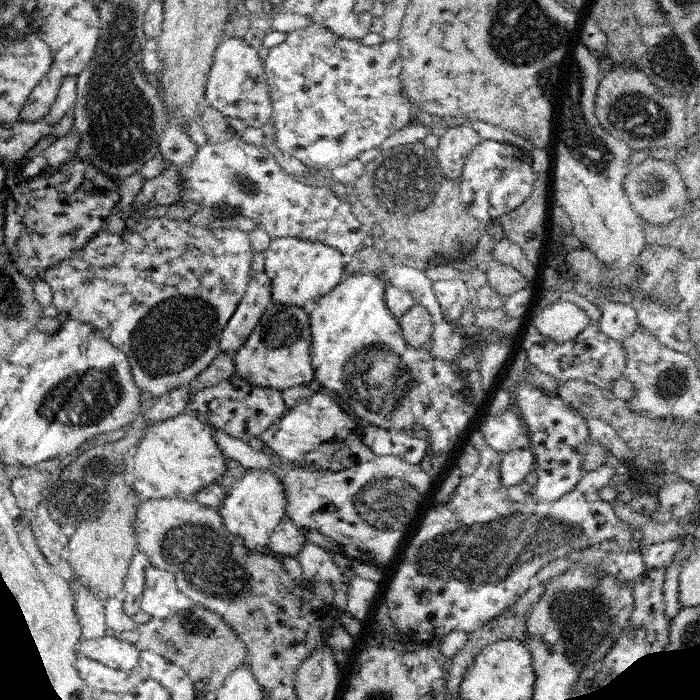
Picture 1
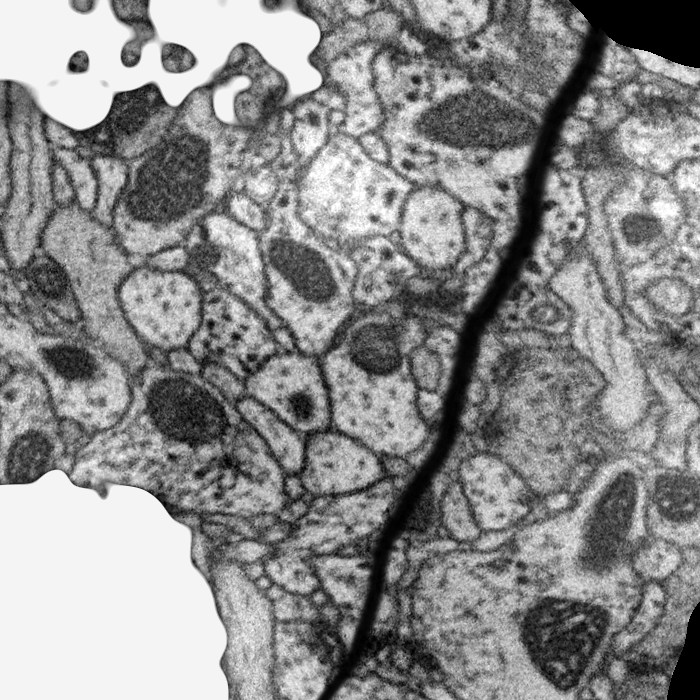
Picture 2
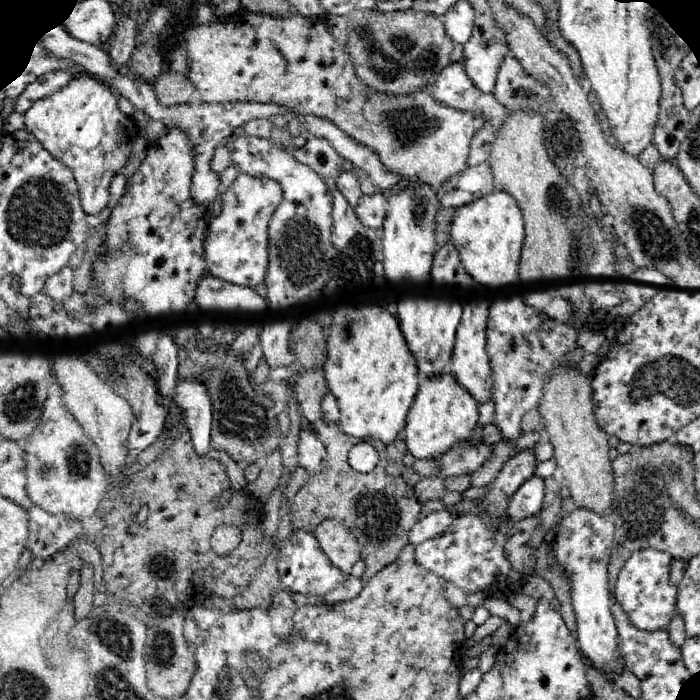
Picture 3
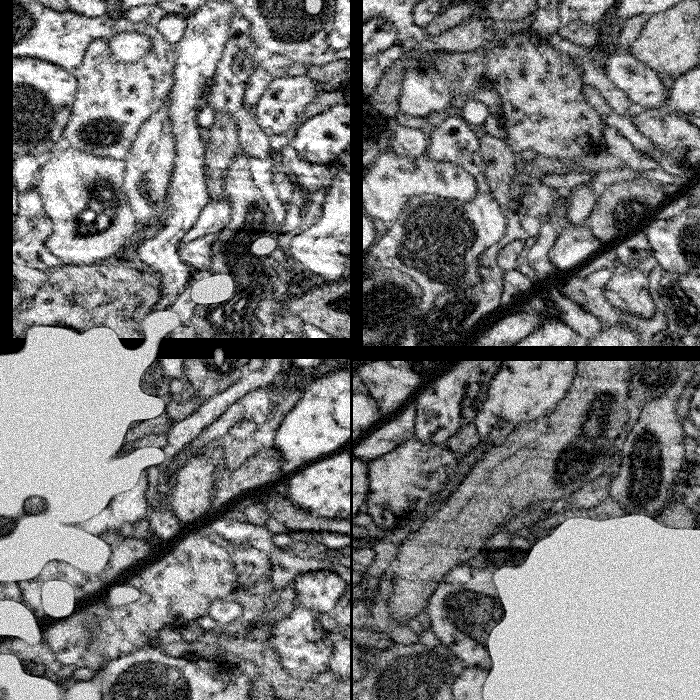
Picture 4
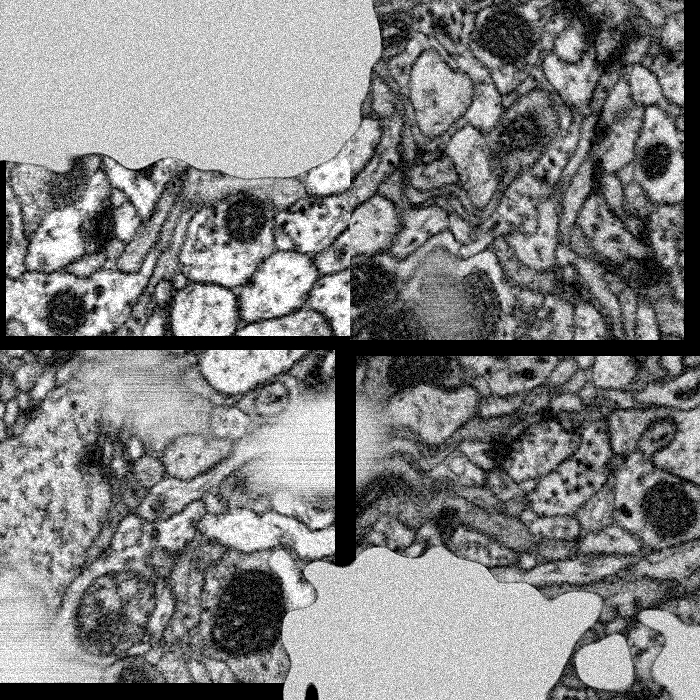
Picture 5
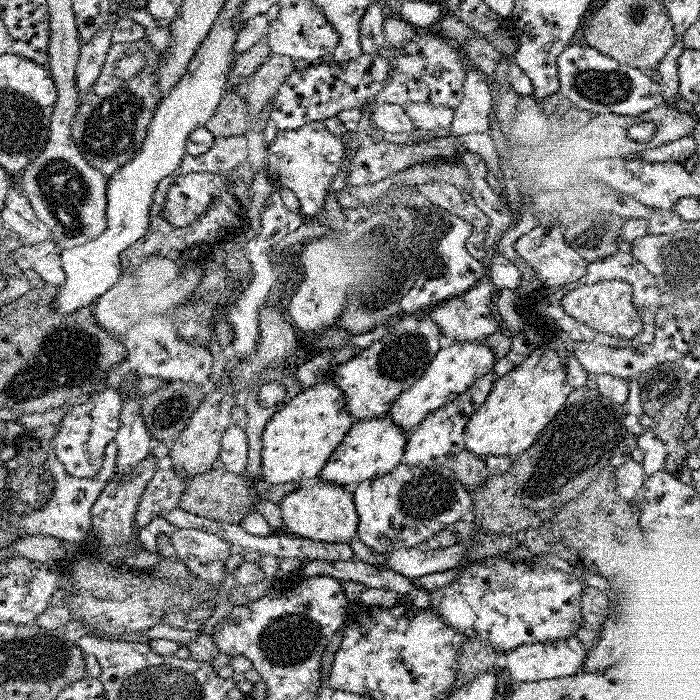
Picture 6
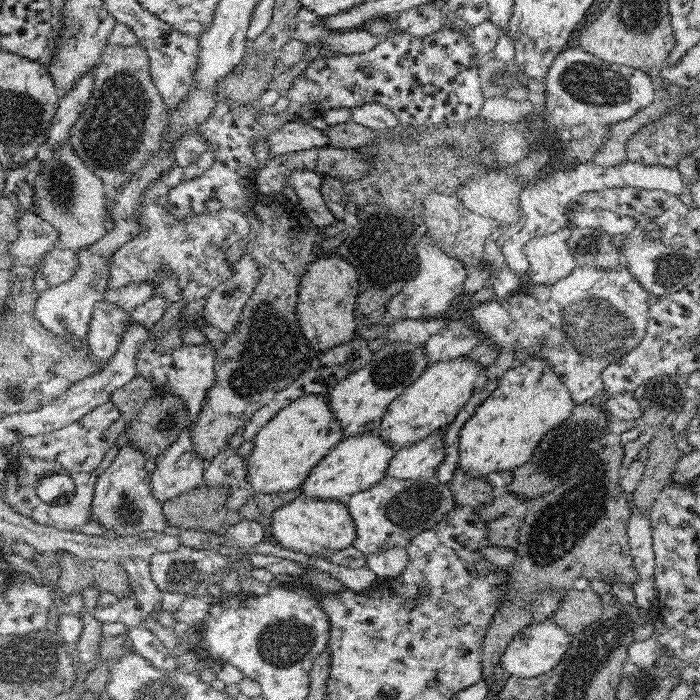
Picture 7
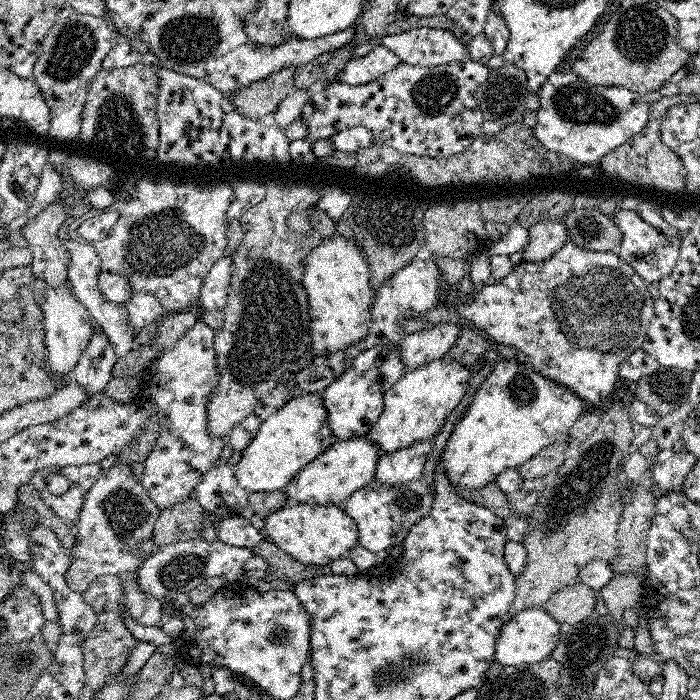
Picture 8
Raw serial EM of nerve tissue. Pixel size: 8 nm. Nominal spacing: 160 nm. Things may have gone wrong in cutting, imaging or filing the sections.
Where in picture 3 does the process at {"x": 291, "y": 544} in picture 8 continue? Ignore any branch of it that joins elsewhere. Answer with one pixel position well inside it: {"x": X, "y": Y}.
{"x": 443, "y": 412}

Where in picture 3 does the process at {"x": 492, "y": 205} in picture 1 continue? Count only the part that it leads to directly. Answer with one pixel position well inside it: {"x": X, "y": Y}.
{"x": 303, "y": 564}

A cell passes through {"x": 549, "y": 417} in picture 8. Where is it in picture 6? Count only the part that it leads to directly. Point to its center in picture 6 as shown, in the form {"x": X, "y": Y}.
{"x": 527, "y": 400}

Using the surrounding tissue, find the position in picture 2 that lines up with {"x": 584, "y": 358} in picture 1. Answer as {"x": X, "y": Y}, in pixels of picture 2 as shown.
{"x": 559, "y": 273}

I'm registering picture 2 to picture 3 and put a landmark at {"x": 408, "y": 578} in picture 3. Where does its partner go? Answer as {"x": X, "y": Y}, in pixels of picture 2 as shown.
{"x": 416, "y": 569}

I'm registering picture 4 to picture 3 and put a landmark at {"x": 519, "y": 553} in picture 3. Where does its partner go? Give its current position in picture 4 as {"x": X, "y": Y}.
{"x": 287, "y": 614}

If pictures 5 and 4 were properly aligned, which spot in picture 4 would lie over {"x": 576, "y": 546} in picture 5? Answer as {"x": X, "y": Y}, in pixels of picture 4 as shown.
{"x": 240, "y": 80}

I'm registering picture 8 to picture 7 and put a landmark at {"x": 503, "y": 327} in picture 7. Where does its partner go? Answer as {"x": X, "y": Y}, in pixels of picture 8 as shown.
{"x": 505, "y": 307}

